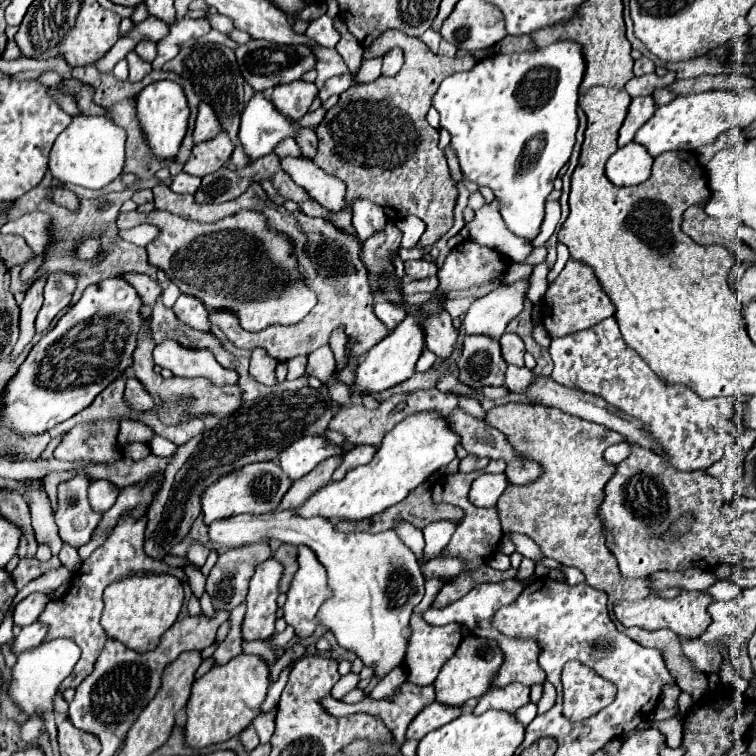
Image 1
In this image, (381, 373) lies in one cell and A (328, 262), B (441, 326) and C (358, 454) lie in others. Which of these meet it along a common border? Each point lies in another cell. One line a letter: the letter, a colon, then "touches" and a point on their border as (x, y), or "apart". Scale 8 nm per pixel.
A: touches (375, 344)
B: touches (425, 333)
C: apart

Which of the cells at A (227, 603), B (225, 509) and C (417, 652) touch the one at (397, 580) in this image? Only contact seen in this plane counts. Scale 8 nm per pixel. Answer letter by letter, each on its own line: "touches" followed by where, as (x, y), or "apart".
A: touches (250, 543)
B: touches (241, 513)
C: touches (408, 639)

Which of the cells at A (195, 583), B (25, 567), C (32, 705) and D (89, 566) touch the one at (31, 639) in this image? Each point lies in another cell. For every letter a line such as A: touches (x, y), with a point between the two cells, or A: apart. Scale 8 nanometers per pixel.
A: apart
B: apart
C: touches (31, 647)
D: touches (47, 625)

